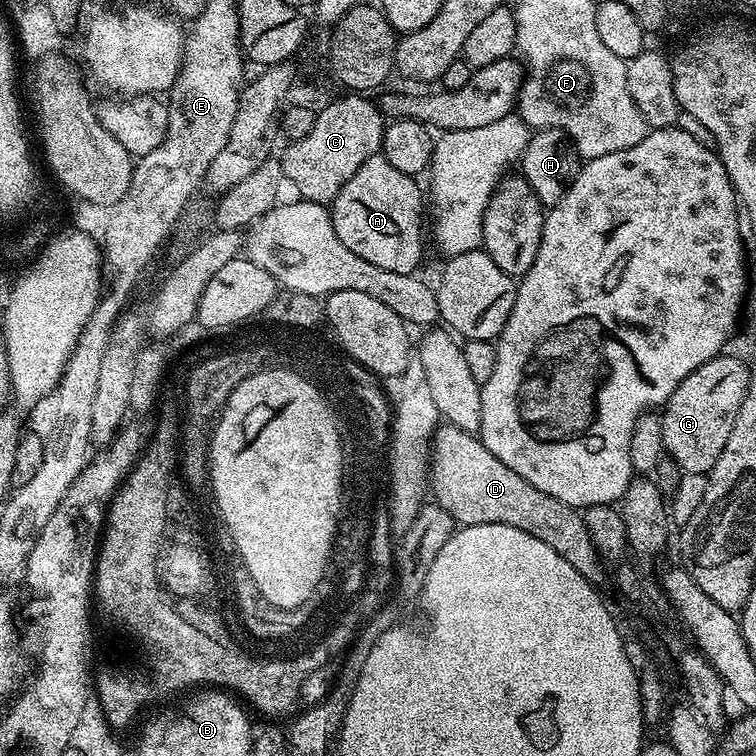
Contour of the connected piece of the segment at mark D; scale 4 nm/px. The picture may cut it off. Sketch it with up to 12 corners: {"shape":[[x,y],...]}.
{"shape":[[451,423],[431,442],[430,496],[457,525],[546,542],[594,586],[583,515]]}

